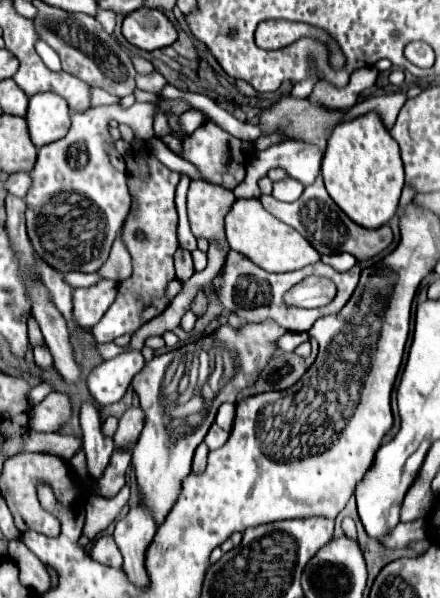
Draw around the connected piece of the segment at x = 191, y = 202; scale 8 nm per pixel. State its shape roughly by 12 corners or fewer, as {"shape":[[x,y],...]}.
{"shape":[[190,182],[188,220],[194,238],[228,248],[224,216],[234,194]]}

